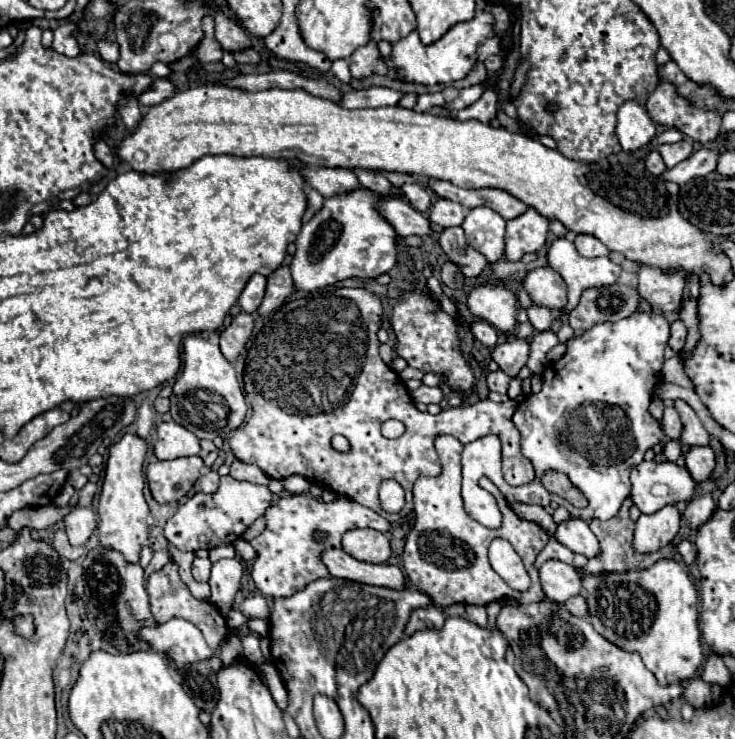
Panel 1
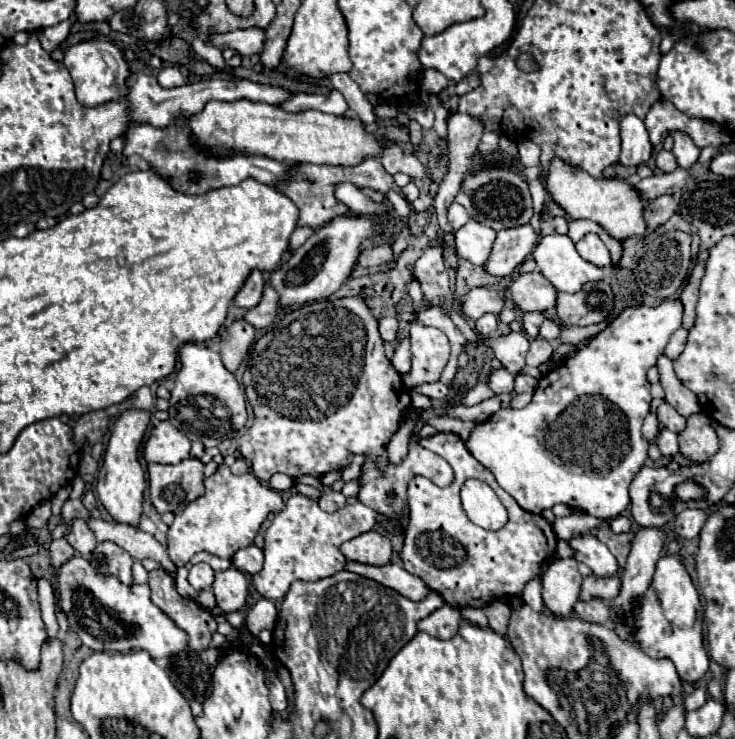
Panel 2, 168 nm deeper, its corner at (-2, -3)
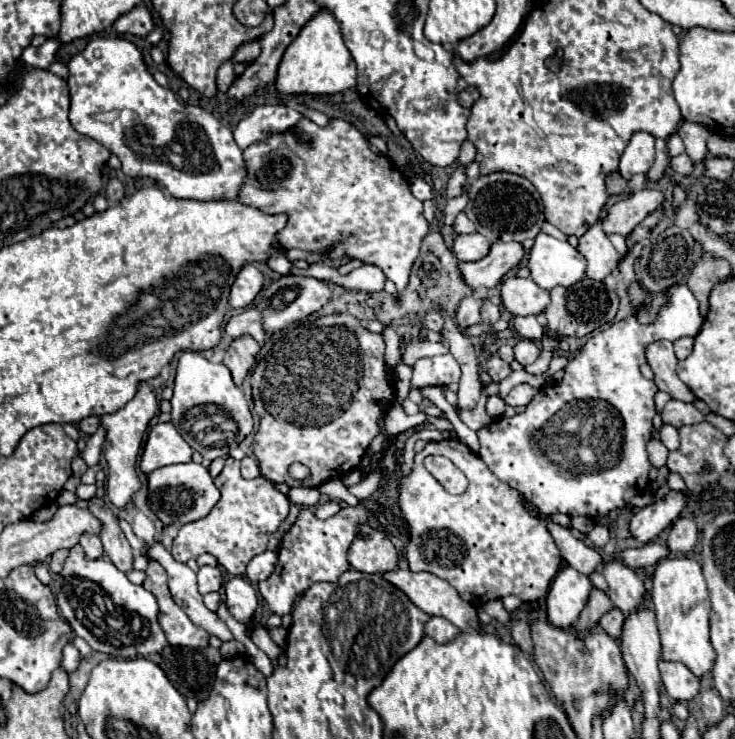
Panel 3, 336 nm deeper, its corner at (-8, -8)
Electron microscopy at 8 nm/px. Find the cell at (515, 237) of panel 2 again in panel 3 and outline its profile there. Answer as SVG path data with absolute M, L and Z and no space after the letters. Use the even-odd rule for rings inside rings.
M505 242L505 244L491 244L491 250L485 258L477 262L459 262L459 272L465 284L471 290L477 288L493 288L501 282L501 278L519 264L525 256L525 250L519 242Z

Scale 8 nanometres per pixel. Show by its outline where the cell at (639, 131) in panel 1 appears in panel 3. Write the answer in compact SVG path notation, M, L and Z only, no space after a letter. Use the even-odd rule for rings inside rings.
M637 132L629 140L621 164L619 164L619 174L629 180L635 174L647 174L649 168L653 166L655 160L655 138L647 132Z

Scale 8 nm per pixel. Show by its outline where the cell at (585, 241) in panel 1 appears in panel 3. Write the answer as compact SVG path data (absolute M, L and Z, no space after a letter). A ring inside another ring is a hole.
M600 212L597 224L593 224L581 238L577 250L585 256L587 268L585 276L591 280L603 280L611 274L611 270L619 264L621 254L613 248L605 232L601 232L601 222L605 219L606 212Z

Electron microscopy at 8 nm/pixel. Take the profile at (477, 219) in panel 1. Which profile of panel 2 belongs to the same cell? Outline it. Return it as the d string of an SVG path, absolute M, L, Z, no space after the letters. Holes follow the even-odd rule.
M471 219L459 231L455 231L457 255L461 259L471 261L473 265L485 265L491 255L495 237L497 237L495 229Z

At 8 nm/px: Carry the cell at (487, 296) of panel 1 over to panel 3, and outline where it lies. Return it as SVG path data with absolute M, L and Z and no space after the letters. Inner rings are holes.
M465 296L455 310L455 322L461 328L469 328L469 326L477 324L481 320L479 318L479 306L481 306L481 300L477 300L475 296Z

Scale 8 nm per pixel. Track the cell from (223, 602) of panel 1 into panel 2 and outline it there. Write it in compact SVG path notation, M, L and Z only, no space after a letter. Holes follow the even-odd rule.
M229 567L215 575L213 593L217 599L217 607L221 611L239 611L247 601L247 579L239 569Z

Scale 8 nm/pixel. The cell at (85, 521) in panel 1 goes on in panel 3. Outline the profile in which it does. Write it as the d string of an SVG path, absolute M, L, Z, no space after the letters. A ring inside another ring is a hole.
M83 534L79 544L83 546L85 556L87 556L87 558L91 558L91 560L101 558L101 556L103 556L103 552L105 552L105 550L103 550L103 542L101 542L101 538L99 538L97 534Z

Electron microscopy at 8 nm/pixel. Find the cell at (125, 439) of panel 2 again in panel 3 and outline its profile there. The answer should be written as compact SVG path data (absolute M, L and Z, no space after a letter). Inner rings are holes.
M141 382L135 398L131 402L127 402L125 408L121 408L115 414L101 416L101 426L105 428L105 458L107 458L107 466L109 466L109 470L107 470L107 496L119 508L125 508L131 502L131 496L141 488L141 482L139 482L137 472L135 472L135 462L137 462L143 434L149 426L149 420L155 416L157 410L159 410L159 404L157 404L153 388L147 382Z

